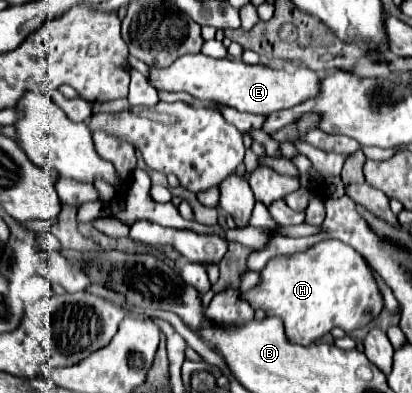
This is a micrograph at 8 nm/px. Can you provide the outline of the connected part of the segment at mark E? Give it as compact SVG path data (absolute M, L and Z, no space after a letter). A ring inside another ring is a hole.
M183 55L167 69L151 69L149 83L155 89L165 91L187 91L199 101L215 101L231 105L239 111L269 115L273 111L291 109L311 97L319 95L321 77L307 67L267 67L267 65L245 65L235 59L213 59L207 55Z

